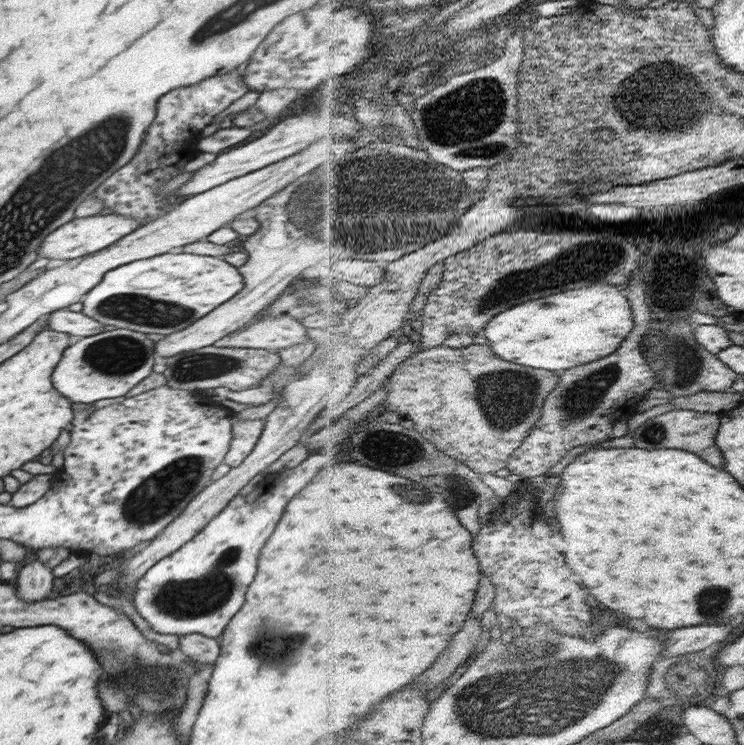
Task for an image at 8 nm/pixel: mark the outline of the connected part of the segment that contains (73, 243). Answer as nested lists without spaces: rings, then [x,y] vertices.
[[[108,214],[107,216],[90,216],[82,219],[75,219],[54,232],[50,232],[44,242],[38,248],[38,257],[49,260],[74,260],[92,253],[96,253],[134,232],[142,223],[136,219]]]

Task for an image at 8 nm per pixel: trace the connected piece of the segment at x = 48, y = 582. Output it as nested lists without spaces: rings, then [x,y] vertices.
[[[29,555],[16,578],[20,600],[36,602],[46,599],[52,592],[54,578],[53,569]]]

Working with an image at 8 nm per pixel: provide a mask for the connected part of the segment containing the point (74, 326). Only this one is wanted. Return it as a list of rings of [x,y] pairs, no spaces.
[[[60,309],[48,315],[48,328],[56,332],[64,332],[72,336],[94,336],[104,331],[106,325],[80,312]]]

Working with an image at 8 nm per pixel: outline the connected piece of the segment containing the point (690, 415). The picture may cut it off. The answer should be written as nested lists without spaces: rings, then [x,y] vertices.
[[[674,409],[668,414],[658,415],[658,418],[654,418],[654,420],[648,420],[644,426],[640,426],[640,430],[636,432],[636,446],[650,448],[650,450],[682,448],[682,450],[690,450],[690,452],[704,456],[710,464],[714,464],[718,468],[726,468],[724,452],[720,450],[720,446],[716,442],[716,436],[718,436],[720,426],[722,426],[722,418],[723,414]]]

